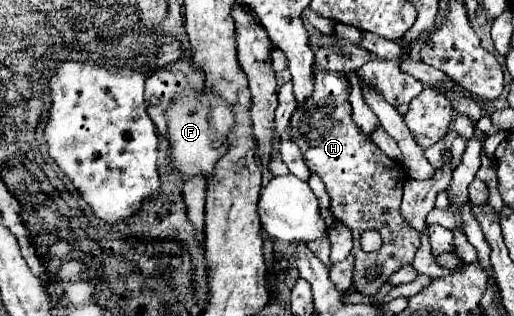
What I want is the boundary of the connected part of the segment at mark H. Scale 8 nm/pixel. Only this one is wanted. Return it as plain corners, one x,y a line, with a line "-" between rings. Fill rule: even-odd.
318,72
314,74
314,94
298,104
298,108
294,110
292,118
290,118
290,124
288,124
288,136
290,140
300,148
308,168
312,172
316,172
324,184
326,184
326,190
330,194
330,210
334,214
336,220
340,220
342,224
346,224
350,230
352,230
352,236
354,236
354,256
356,256
356,266
354,266
354,284
358,288
360,294
364,296
372,296
376,294
388,280
388,276
398,270
400,266
404,264
412,264
412,258
416,254
416,250
420,248
420,234
408,226
408,222
402,218
398,206
400,206
400,200
402,200
402,186
406,182
406,172
404,168
390,160
376,144
372,144
370,140
366,140
360,130
356,128
356,124
352,122
352,104
348,100
350,96
350,80
346,74
338,74
338,72
322,72
322,76
318,78
-
366,230
378,230
380,236
382,236
382,246
380,250
376,252
364,252
360,248
360,236
366,232
-
372,266
380,266
380,274
378,278
368,278
368,270

